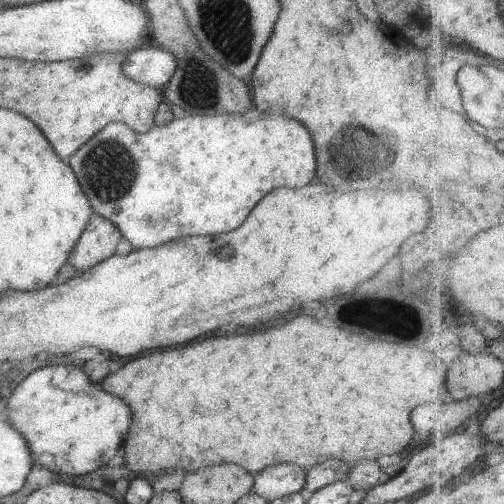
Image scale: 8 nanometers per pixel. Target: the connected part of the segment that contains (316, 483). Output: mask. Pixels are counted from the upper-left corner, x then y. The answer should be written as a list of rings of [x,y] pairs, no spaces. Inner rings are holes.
[[[327,459],[313,465],[306,469],[306,481],[302,493],[308,495],[333,481],[344,480],[349,470],[347,463],[337,459]]]

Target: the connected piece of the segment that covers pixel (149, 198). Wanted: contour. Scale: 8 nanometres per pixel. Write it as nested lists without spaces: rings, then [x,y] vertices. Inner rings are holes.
[[[255,106],[244,113],[235,115],[231,113],[221,113],[213,116],[186,114],[184,118],[171,119],[163,126],[152,126],[151,130],[147,130],[147,134],[136,133],[127,125],[113,121],[96,132],[93,138],[89,138],[79,150],[75,150],[75,154],[71,154],[67,164],[71,166],[73,174],[77,176],[77,182],[79,182],[81,190],[88,198],[92,211],[114,224],[121,236],[130,242],[133,249],[152,249],[161,243],[187,235],[201,236],[201,234],[229,232],[229,230],[237,228],[239,222],[243,222],[243,218],[249,214],[249,210],[255,206],[256,202],[259,202],[260,198],[263,198],[264,194],[277,186],[289,186],[289,188],[297,189],[299,186],[305,186],[312,182],[316,168],[313,142],[311,142],[307,130],[295,120],[289,120],[289,118],[283,118],[283,116],[267,116],[259,112]]]

